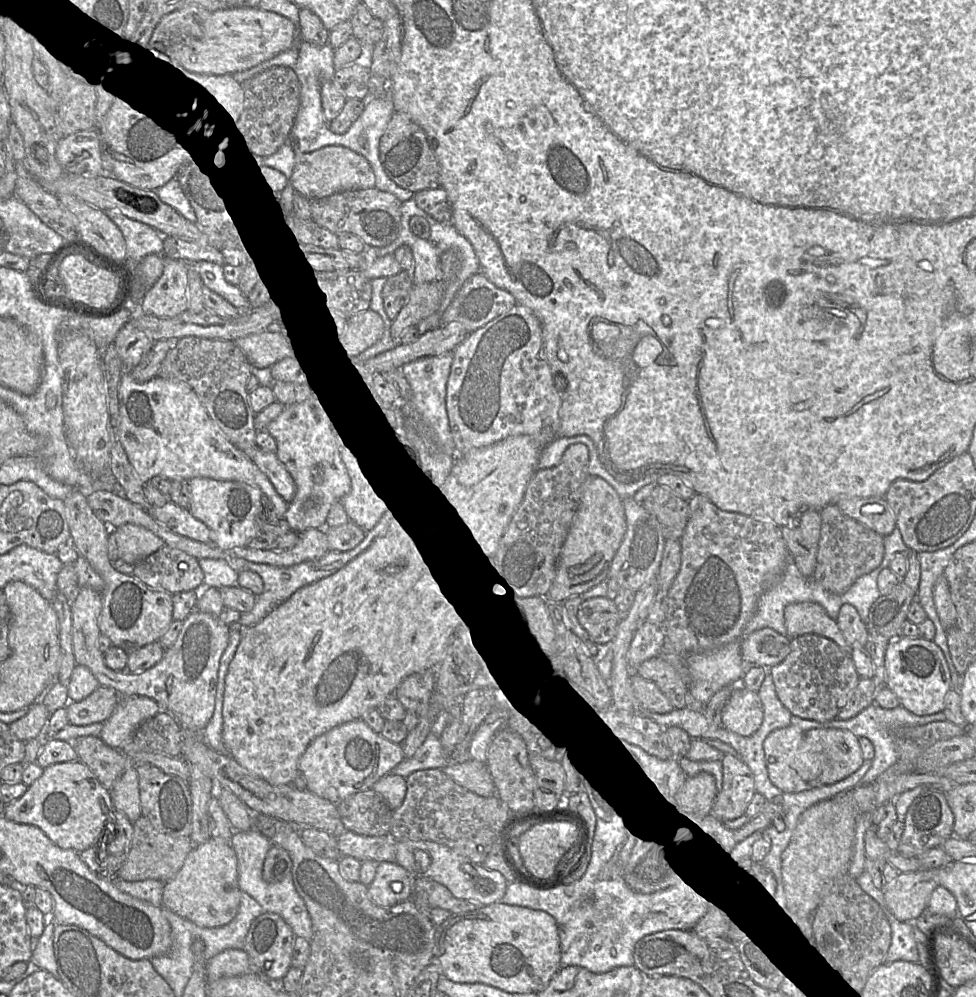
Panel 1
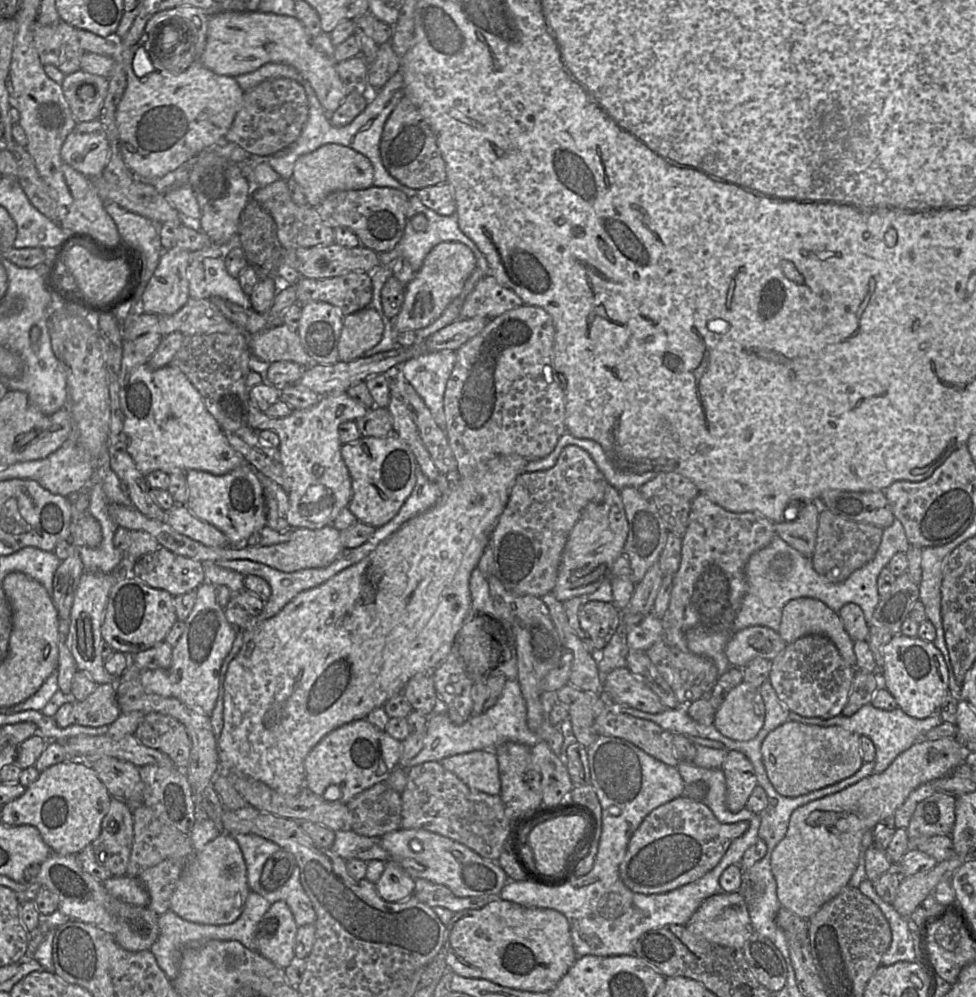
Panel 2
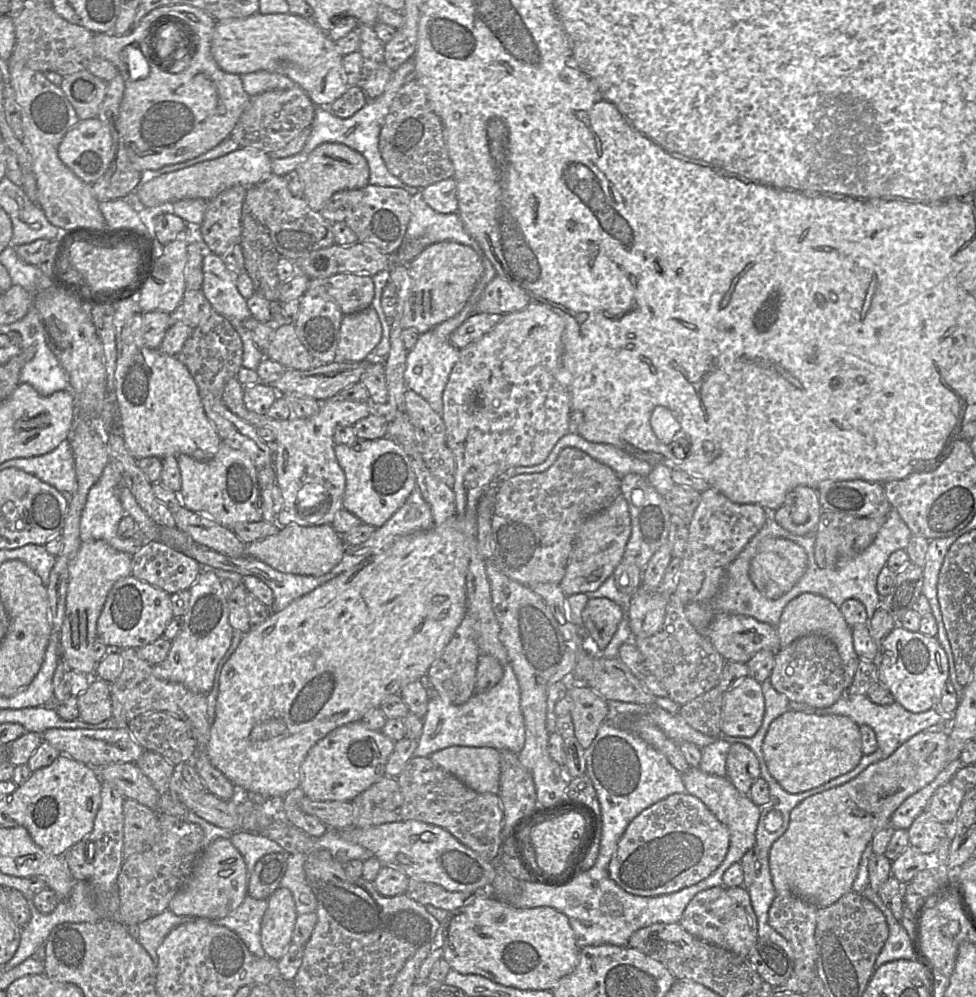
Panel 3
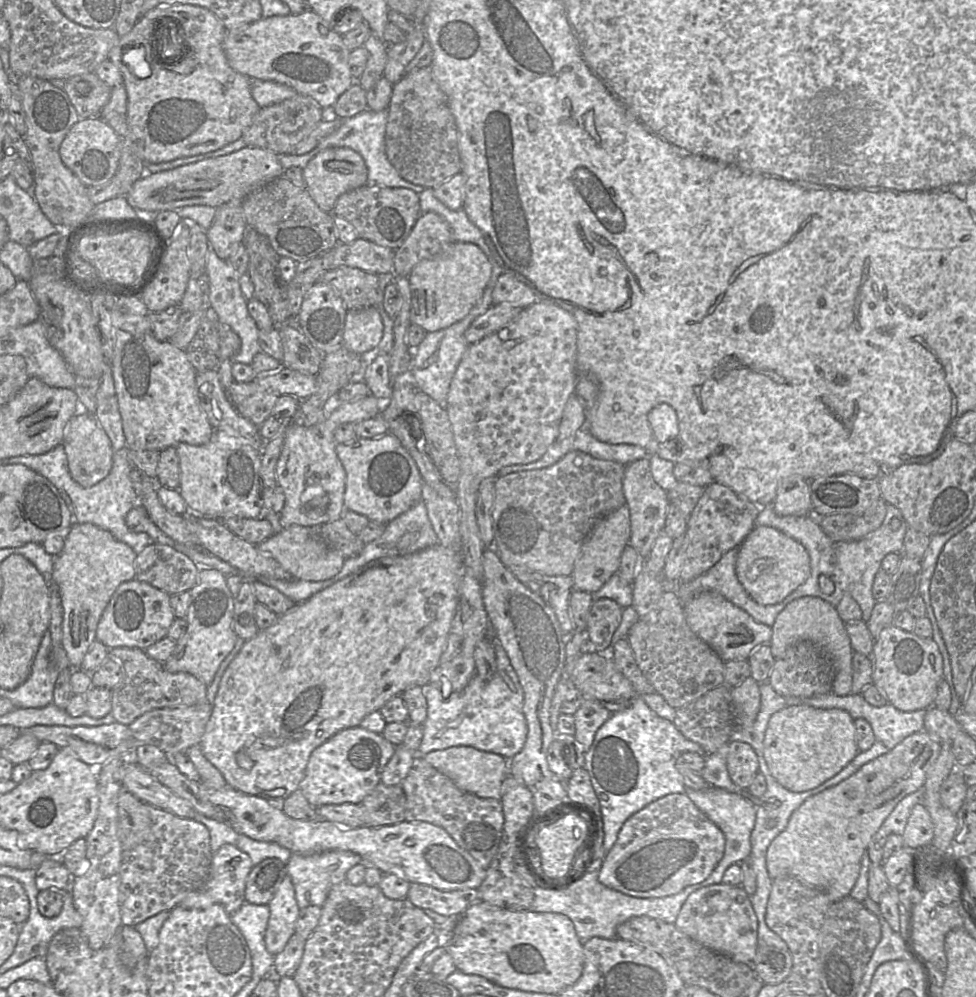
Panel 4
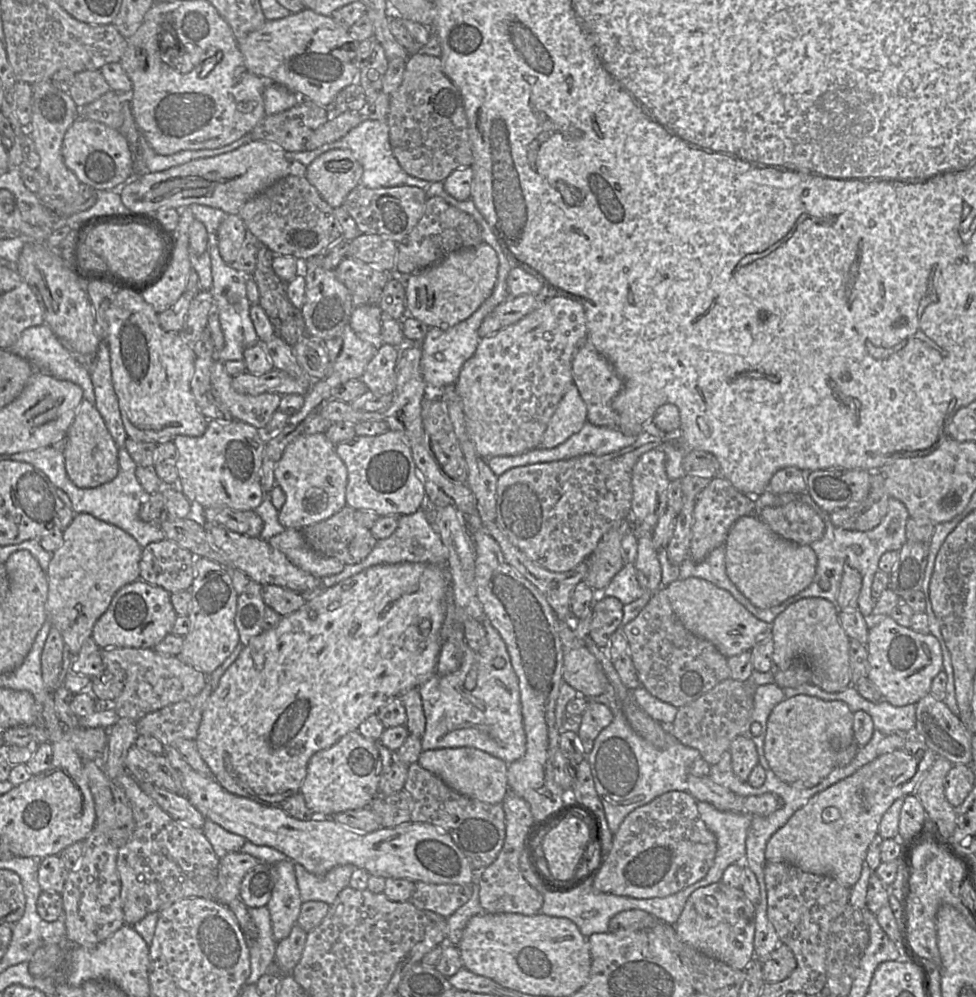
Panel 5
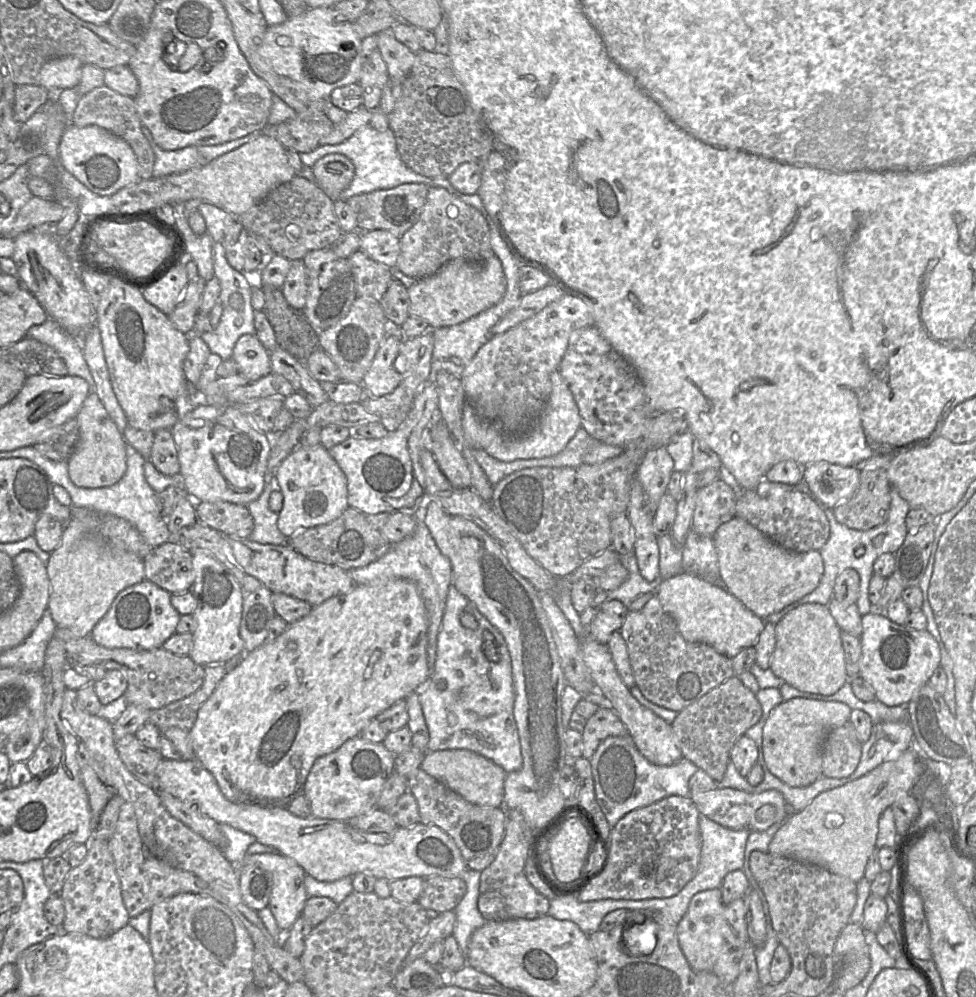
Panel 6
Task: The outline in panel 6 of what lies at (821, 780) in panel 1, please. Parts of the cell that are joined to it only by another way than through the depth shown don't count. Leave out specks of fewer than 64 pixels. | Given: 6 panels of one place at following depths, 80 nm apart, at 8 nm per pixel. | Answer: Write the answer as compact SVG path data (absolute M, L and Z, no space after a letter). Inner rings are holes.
M793 698L774 707L763 727L763 755L769 771L792 787L803 787L814 783L822 772L822 746L827 734L832 729L850 722L851 711L852 709L842 702L806 698Z

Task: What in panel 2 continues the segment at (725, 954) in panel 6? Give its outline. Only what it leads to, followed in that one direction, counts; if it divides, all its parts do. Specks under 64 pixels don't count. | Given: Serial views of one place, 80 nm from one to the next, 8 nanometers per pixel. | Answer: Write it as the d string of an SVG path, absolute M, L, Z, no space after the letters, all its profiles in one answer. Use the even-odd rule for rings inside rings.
M740 891L719 893L708 897L691 916L686 927L709 942L739 950L754 932L746 900Z

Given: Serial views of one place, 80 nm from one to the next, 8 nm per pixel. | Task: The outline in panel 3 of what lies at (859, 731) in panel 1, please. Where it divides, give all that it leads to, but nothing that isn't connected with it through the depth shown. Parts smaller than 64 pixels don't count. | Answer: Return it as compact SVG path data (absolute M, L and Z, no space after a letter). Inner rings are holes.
M845 694L832 706L826 708L814 708L805 703L790 701L789 710L801 711L807 714L815 715L846 716L858 726L869 726L875 733L878 748L882 754L882 759L888 758L895 750L897 750L914 735L930 729L941 729L943 725L941 716L933 708L922 713L911 713L906 711L898 703L893 703L889 706L874 704L866 695L850 696Z

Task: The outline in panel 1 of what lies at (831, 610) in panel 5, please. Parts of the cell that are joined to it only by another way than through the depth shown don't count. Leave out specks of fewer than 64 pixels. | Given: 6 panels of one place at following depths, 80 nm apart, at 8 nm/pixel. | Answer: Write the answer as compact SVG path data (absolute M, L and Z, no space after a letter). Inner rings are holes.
M814 602L792 603L784 609L785 626L787 629L787 637L795 638L804 634L816 634L834 641L845 653L851 655L852 647L846 642L841 633L838 624L830 618L825 609Z

